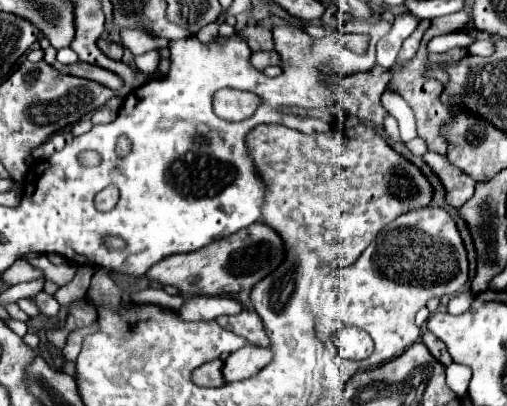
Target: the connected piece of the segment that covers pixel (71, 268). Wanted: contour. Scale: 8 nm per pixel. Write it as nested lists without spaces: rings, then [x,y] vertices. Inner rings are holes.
[[[30,253],[30,255],[24,255],[30,263],[36,263],[36,267],[40,267],[44,271],[44,277],[48,281],[54,281],[56,285],[66,285],[66,281],[70,281],[76,273],[76,265],[74,263],[62,263],[62,265],[52,265],[48,261],[46,255],[38,255],[38,253]]]

